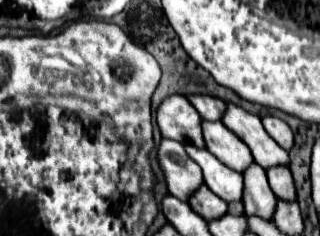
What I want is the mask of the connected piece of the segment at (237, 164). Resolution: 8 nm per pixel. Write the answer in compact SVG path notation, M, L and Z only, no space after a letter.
M202 120L202 132L206 148L228 168L242 172L248 164L252 164L252 154L248 146L234 132L224 128L220 120Z

